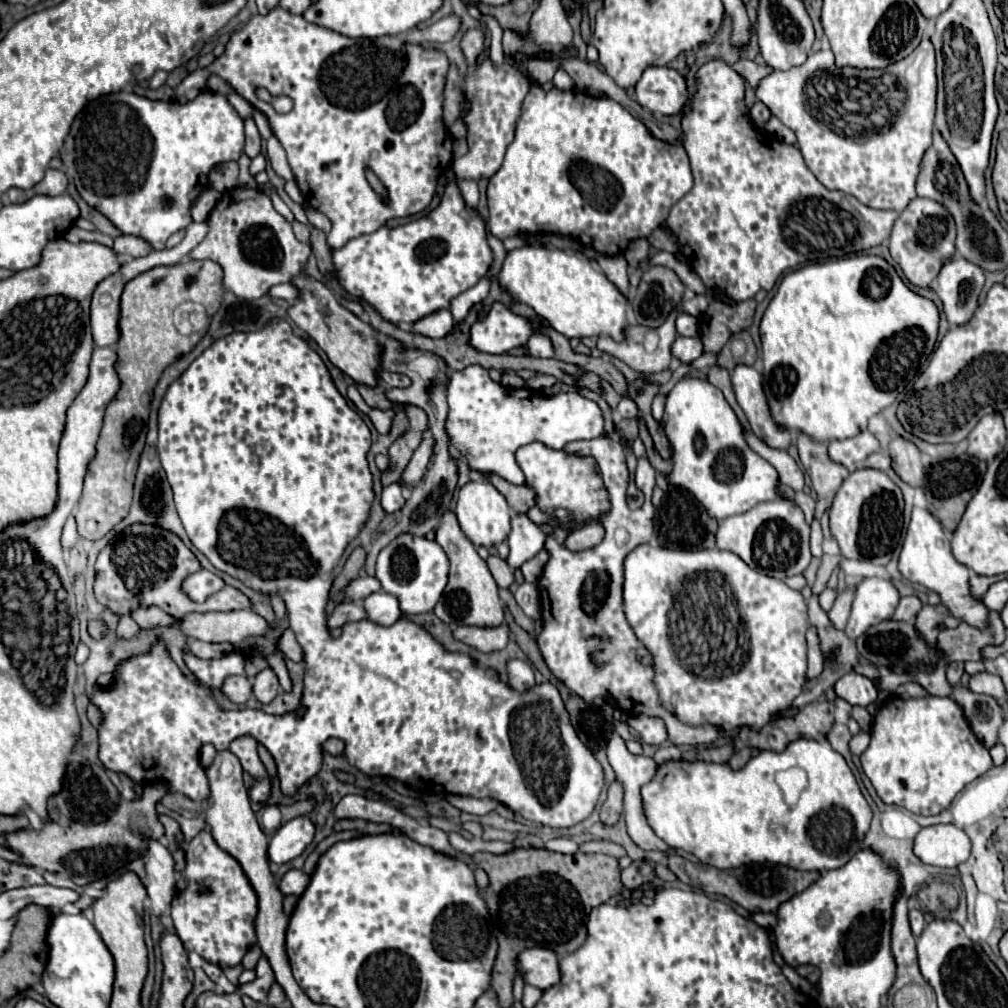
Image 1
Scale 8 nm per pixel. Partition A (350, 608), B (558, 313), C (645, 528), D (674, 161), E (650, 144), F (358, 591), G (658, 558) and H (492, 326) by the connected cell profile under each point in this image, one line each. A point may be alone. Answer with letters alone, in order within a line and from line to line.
A
B
C
D E
F
G
H

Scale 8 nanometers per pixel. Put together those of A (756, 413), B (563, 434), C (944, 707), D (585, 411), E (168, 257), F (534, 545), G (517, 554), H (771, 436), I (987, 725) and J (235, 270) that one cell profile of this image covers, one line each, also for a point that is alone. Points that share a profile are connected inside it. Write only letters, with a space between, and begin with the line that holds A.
A H
B D
C
E
F G
I
J

